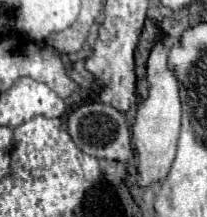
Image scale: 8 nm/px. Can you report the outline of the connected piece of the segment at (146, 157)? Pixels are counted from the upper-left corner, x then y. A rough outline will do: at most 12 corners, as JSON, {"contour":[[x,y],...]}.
{"contour":[[157,41],[147,59],[149,95],[132,143],[139,185],[167,177],[175,159],[181,99]]}

